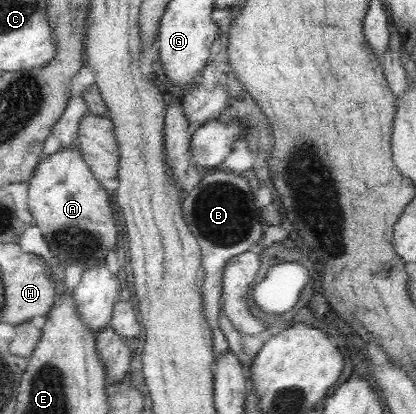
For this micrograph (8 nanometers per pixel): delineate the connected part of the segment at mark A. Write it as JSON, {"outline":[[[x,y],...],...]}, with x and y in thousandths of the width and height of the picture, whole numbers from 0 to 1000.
{"outline":[[[192,232],[163,237],[159,258],[118,316],[142,345],[139,362],[125,374],[96,384],[67,432],[63,478],[65,510],[82,529],[82,546],[96,556],[96,565],[106,572],[108,592],[115,594],[120,614],[142,630],[149,647],[159,640],[185,638],[197,652],[245,630],[250,616],[260,606],[269,606],[279,592],[279,543],[269,529],[269,505],[260,493],[262,466],[240,449],[240,442],[221,423],[209,394],[202,394],[188,357],[180,353],[188,295],[202,278],[202,266],[207,266],[207,256]]]}

